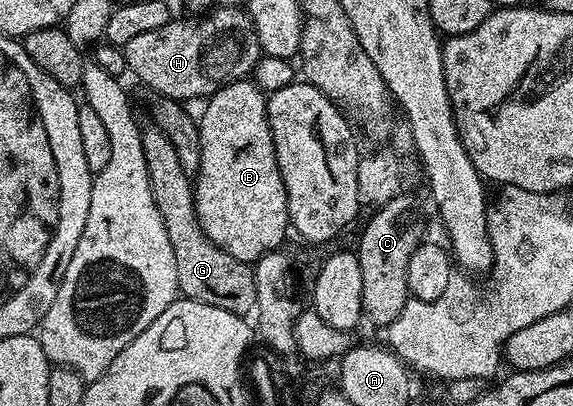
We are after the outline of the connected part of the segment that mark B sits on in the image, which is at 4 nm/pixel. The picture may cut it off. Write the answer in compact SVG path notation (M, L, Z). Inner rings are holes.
M247 79L245 81L237 81L236 83L228 83L223 85L221 89L217 89L216 92L205 102L206 110L203 111L202 117L197 118L198 122L198 134L200 135L200 171L196 180L193 182L194 187L194 206L196 207L196 215L198 216L198 222L202 224L202 229L208 235L208 239L212 239L212 243L216 243L216 247L220 247L224 251L228 251L228 255L232 255L236 259L247 263L253 263L261 259L265 253L275 252L279 248L278 245L286 237L286 229L288 233L288 226L290 225L290 216L288 215L288 195L284 191L284 179L280 175L280 167L276 161L276 147L274 146L274 140L272 139L272 131L270 130L270 124L268 123L268 107L266 106L267 94L262 92L260 86L254 84L253 80Z

